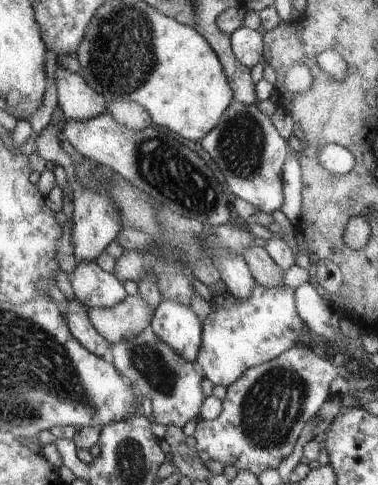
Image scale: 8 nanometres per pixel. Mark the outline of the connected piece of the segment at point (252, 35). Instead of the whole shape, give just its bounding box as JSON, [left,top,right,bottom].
[229,25,265,69]

